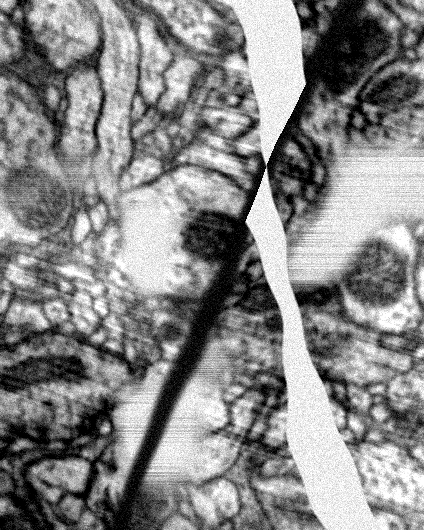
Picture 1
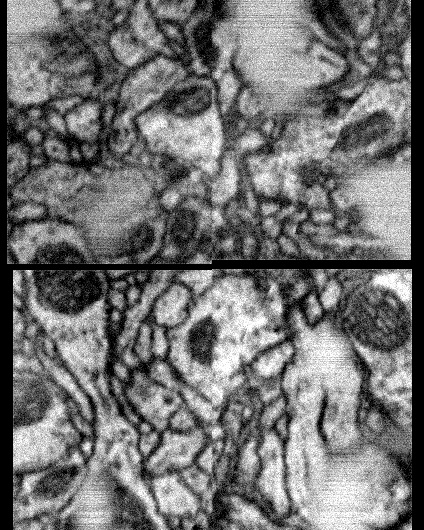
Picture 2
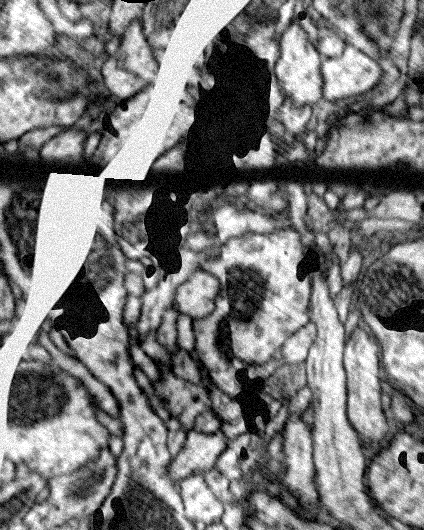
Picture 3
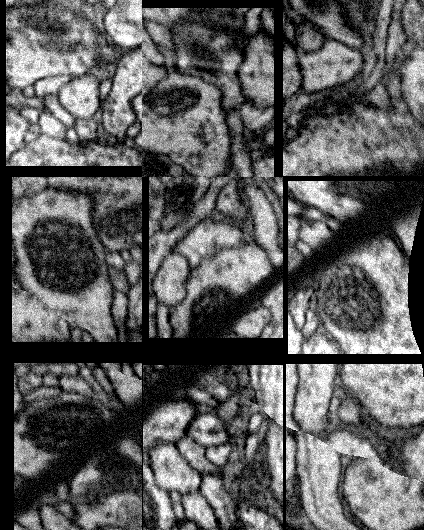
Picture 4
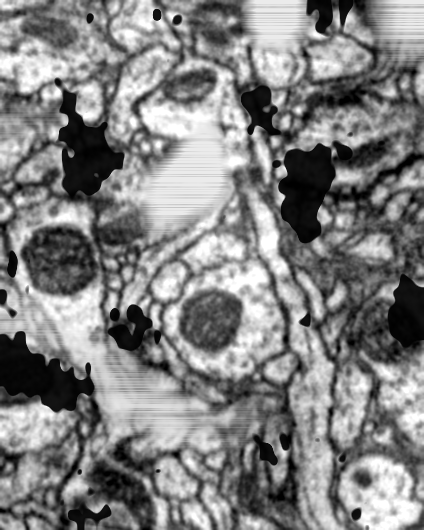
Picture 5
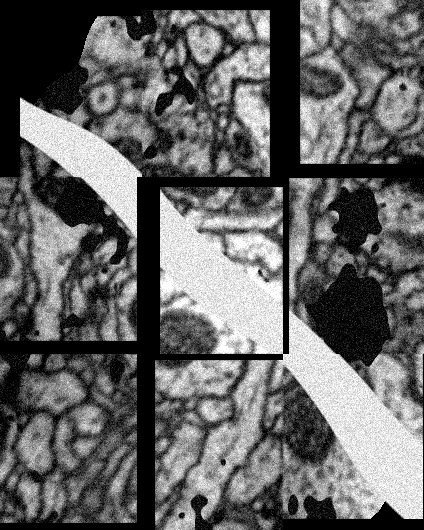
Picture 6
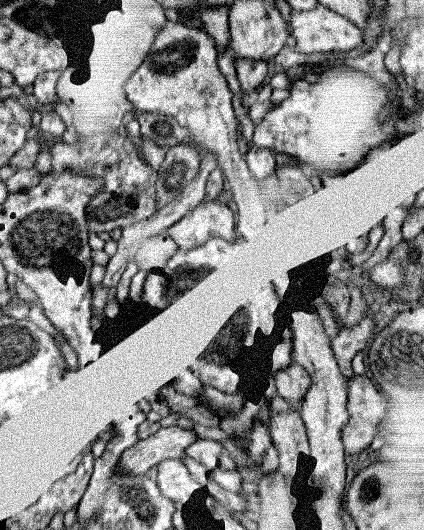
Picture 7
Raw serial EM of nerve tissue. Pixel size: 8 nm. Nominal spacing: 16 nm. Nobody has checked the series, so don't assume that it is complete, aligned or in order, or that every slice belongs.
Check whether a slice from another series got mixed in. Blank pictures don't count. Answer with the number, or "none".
none

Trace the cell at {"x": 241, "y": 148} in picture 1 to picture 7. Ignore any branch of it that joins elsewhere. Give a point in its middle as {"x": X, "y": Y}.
{"x": 141, "y": 458}

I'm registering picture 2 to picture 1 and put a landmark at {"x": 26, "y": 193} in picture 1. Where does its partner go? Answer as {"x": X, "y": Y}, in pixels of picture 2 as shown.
{"x": 388, "y": 323}

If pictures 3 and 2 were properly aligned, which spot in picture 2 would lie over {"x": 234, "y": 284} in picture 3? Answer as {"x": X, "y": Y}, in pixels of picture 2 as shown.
{"x": 210, "y": 333}

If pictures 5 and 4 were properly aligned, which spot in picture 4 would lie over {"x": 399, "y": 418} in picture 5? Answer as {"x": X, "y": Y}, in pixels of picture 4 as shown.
{"x": 365, "y": 395}

